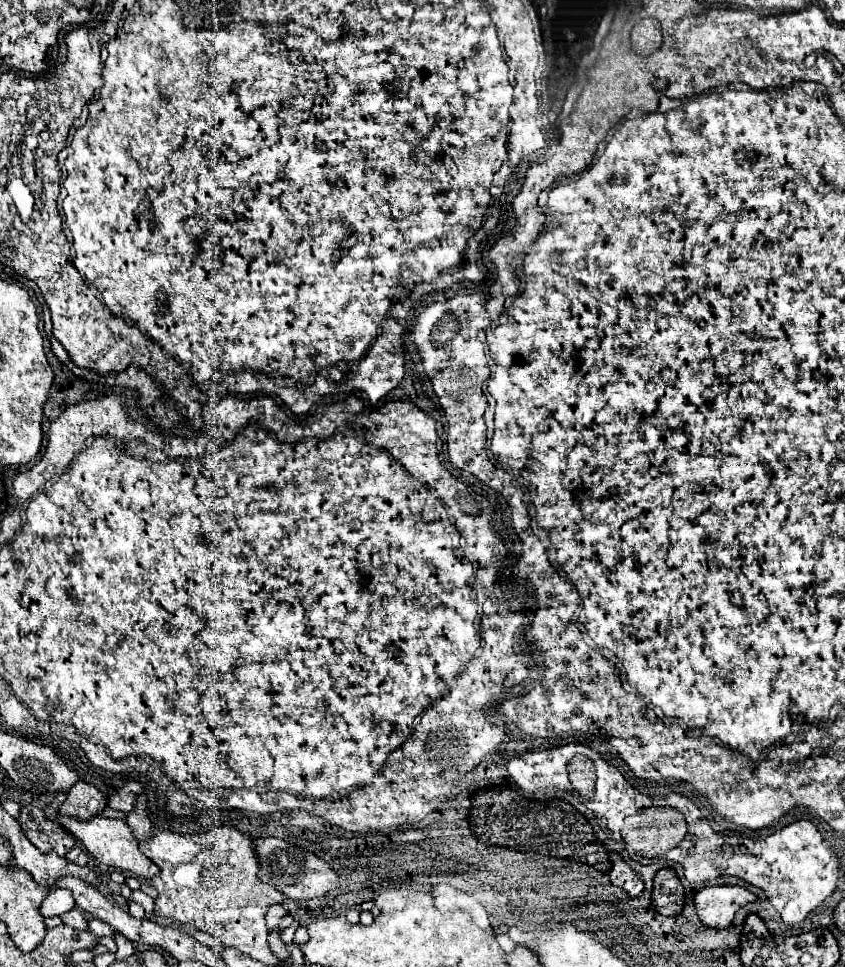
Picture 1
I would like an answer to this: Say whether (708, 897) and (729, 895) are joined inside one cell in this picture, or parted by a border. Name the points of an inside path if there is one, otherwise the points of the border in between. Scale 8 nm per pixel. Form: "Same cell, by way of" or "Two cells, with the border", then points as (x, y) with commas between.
Same cell, by way of (718, 895)

